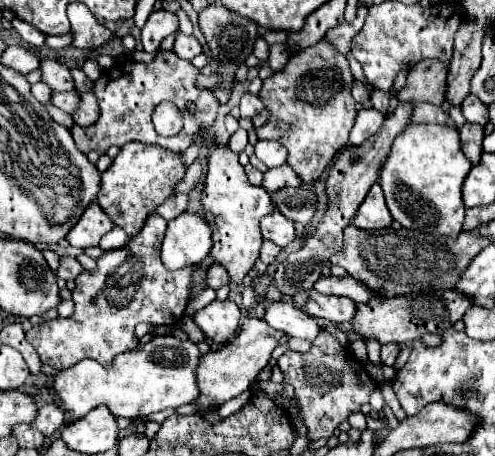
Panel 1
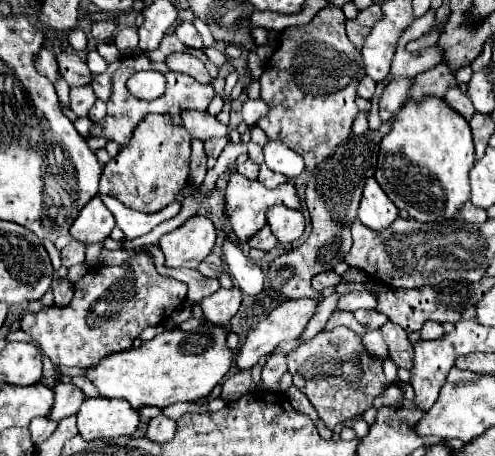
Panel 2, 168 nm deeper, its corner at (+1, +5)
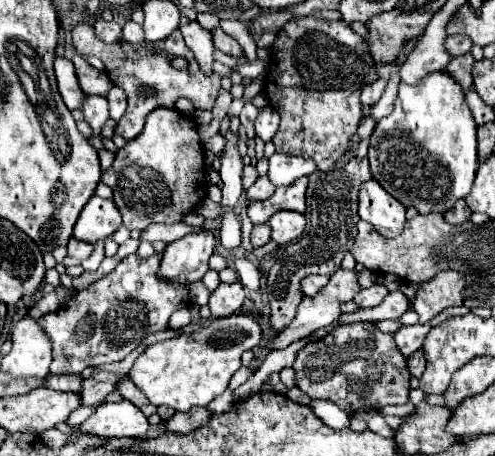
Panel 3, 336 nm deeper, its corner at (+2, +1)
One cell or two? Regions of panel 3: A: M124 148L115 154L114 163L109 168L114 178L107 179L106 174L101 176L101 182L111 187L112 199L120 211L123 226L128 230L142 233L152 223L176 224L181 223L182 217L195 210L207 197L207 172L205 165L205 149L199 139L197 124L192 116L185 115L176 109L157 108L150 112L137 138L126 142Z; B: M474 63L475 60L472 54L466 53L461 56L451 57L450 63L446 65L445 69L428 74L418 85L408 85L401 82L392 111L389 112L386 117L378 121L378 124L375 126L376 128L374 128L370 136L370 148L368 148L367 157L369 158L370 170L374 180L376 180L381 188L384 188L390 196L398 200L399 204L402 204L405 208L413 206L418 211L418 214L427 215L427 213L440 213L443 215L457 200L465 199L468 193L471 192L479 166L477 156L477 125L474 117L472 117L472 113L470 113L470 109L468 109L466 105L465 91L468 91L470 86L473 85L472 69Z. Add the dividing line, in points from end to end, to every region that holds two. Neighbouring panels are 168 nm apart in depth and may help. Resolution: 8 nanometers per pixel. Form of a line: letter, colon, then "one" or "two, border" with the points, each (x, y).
A: one
B: two, border (445, 69), (455, 80), (464, 91)

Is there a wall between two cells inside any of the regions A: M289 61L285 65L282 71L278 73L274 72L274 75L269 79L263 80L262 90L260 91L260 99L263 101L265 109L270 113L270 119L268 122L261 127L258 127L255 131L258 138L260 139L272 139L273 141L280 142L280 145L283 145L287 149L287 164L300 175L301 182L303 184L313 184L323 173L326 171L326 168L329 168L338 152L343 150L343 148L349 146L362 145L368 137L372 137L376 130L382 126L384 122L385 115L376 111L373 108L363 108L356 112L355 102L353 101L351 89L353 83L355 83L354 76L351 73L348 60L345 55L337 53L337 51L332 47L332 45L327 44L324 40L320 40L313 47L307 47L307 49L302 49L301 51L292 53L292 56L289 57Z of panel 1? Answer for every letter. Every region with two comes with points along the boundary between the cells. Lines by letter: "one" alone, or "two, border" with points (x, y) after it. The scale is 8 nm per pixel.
A: two, border (357, 112), (348, 133), (348, 144)

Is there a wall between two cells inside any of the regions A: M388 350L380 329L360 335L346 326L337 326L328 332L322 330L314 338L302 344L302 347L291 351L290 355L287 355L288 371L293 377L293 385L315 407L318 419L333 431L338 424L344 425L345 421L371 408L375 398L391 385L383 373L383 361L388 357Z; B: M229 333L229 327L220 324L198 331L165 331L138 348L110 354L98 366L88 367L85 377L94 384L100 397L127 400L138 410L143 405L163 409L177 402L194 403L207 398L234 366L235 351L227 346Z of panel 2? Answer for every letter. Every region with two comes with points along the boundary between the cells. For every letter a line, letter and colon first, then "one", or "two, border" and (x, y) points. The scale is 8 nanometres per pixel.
A: two, border (359, 334), (360, 341), (372, 353), (378, 355), (383, 360)
B: one

